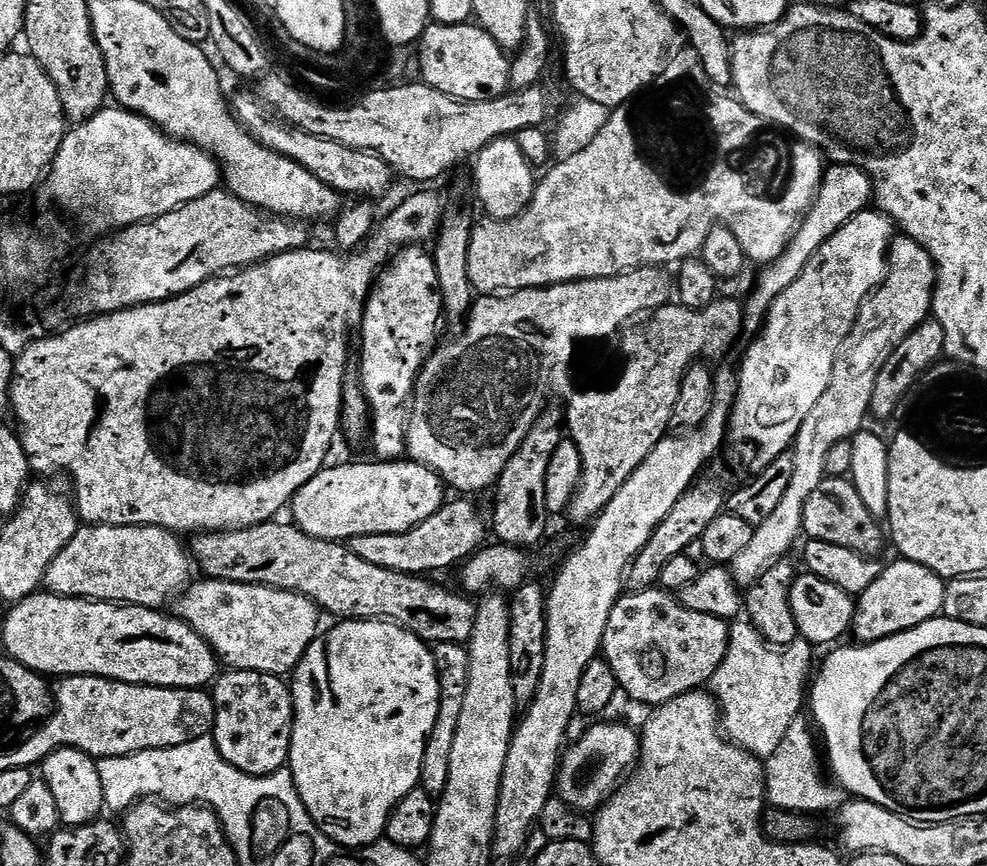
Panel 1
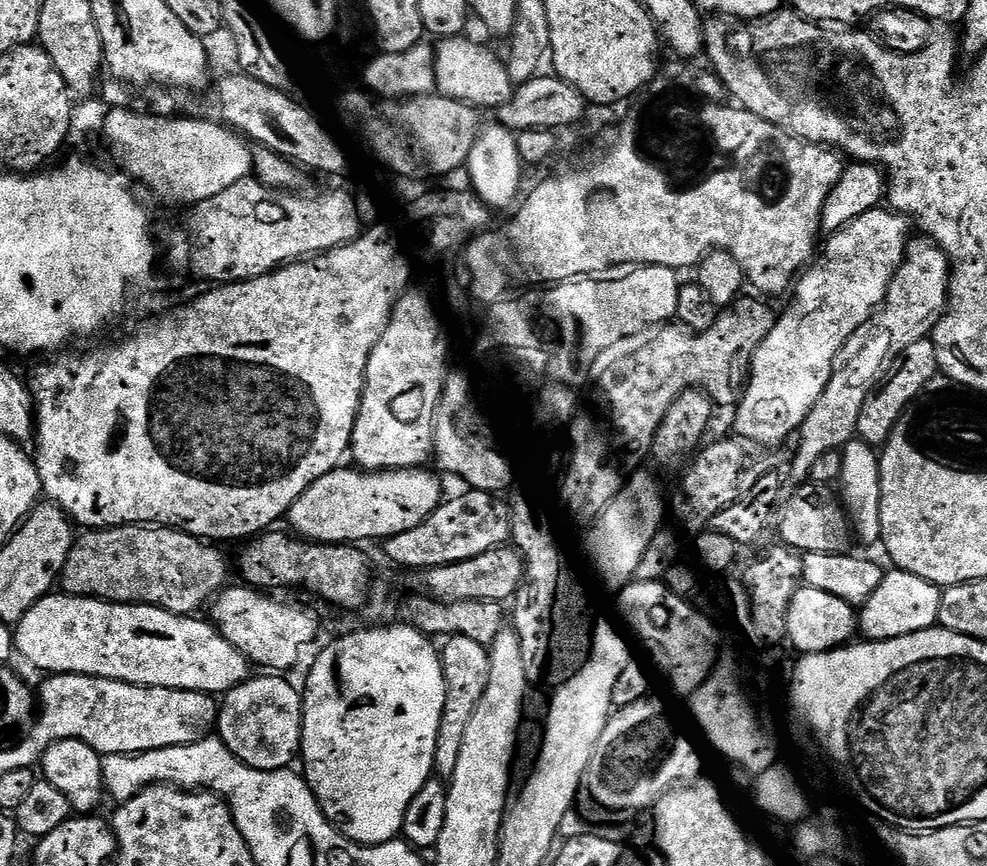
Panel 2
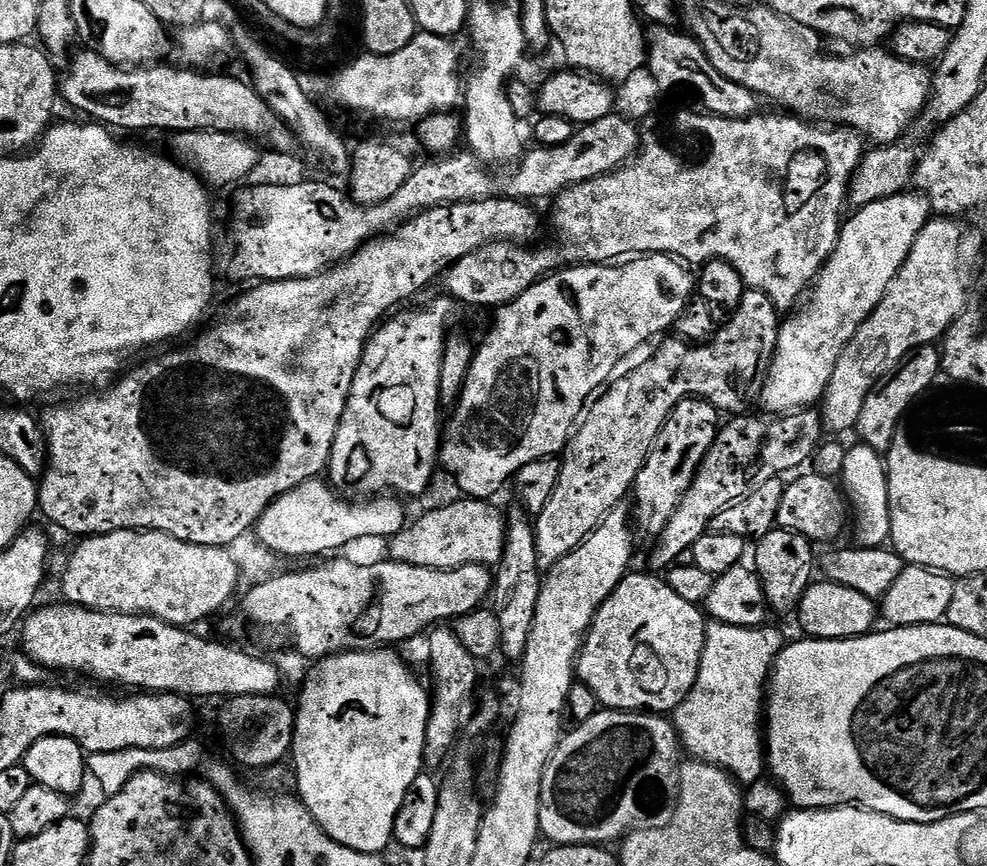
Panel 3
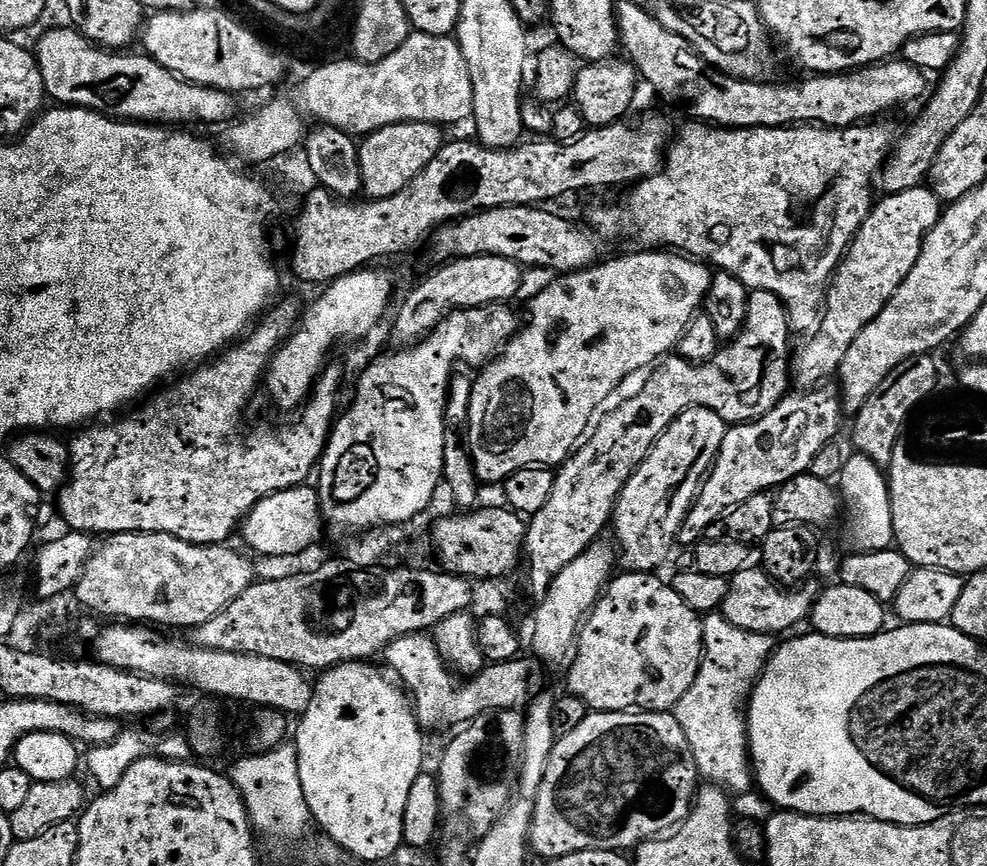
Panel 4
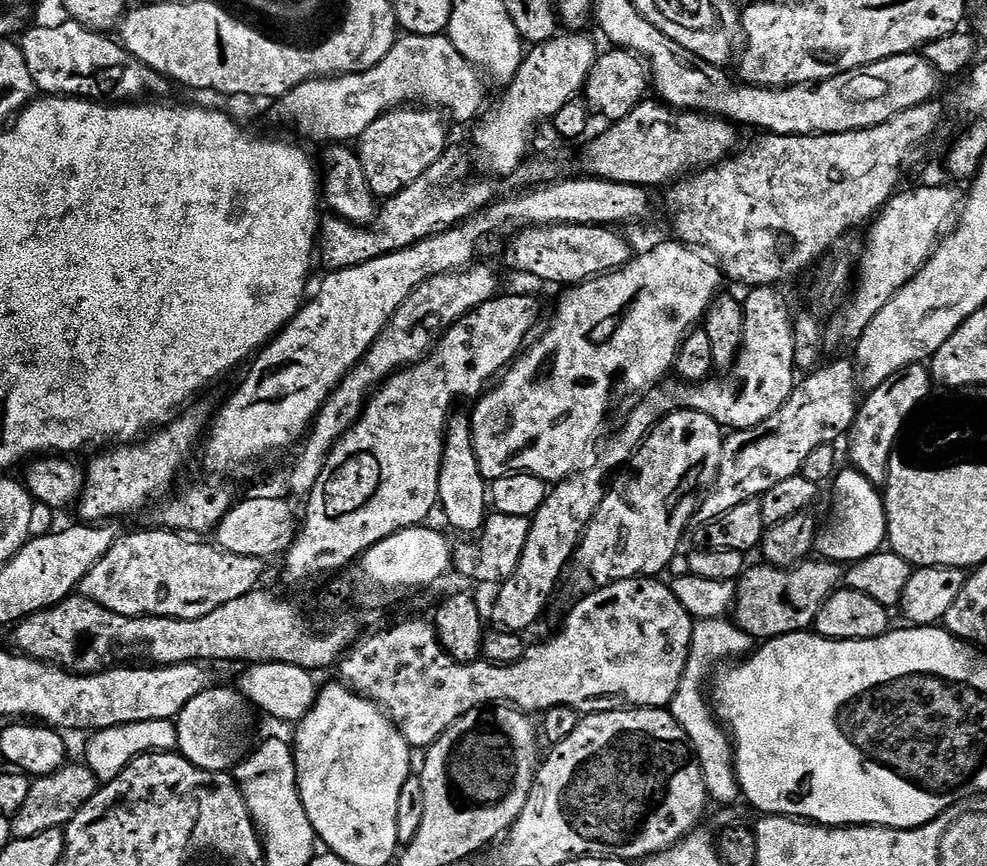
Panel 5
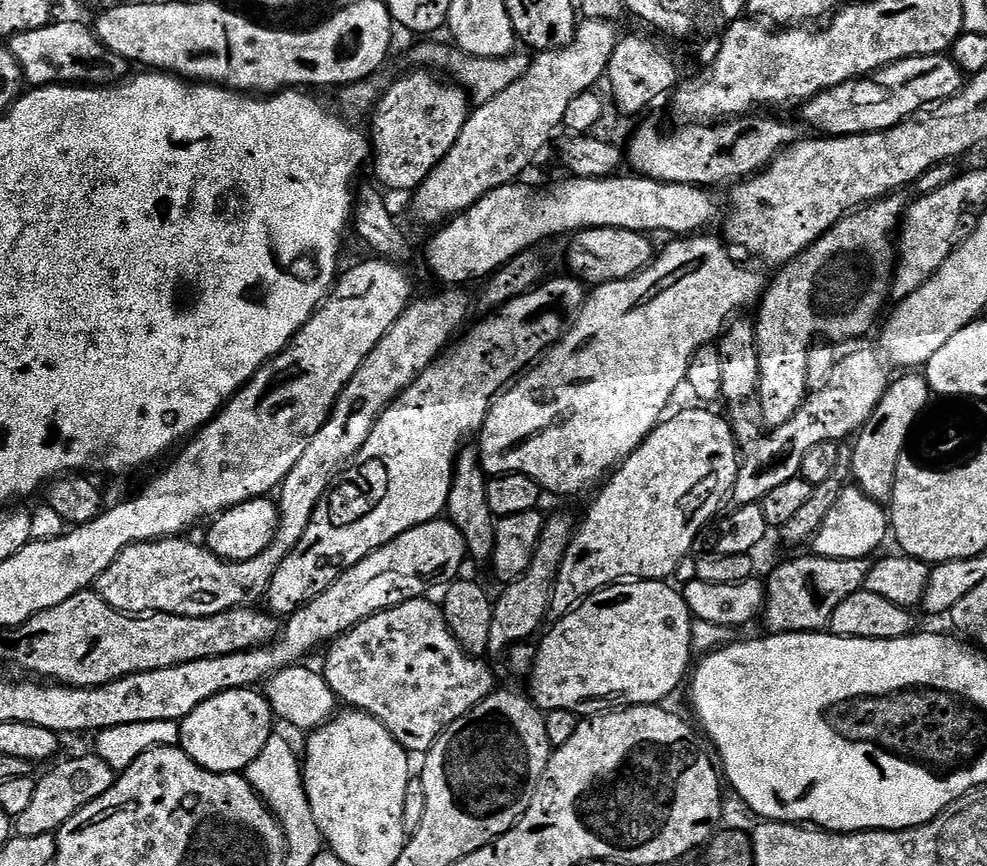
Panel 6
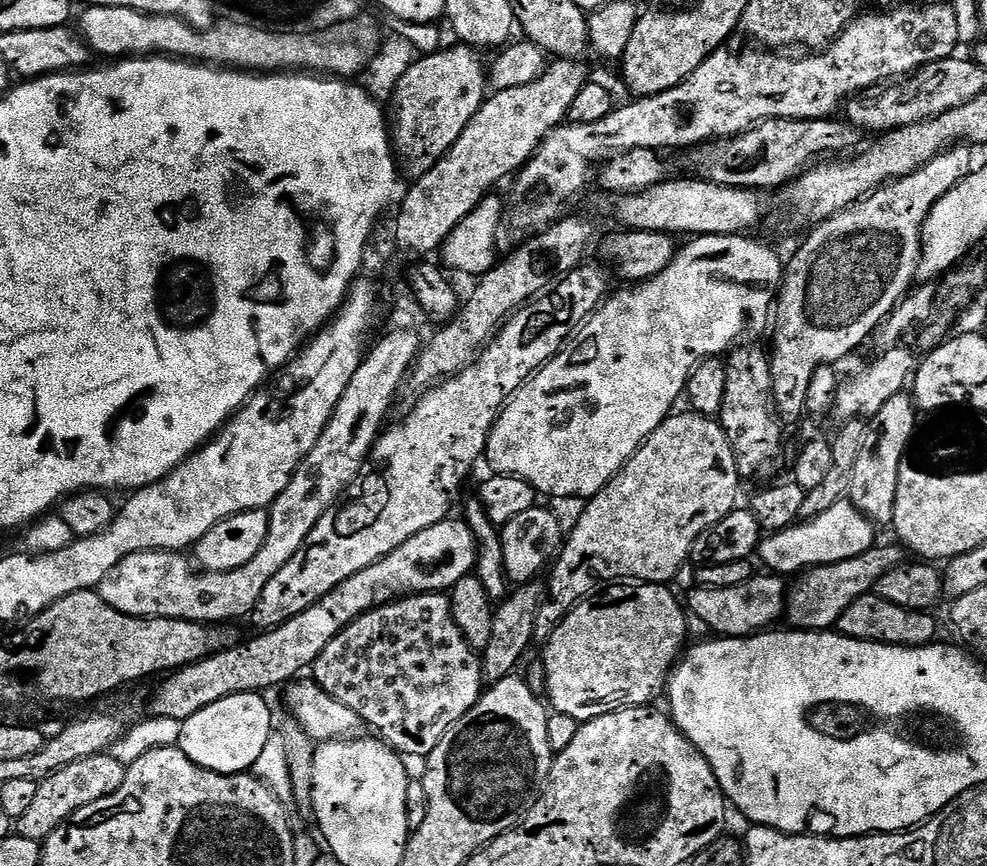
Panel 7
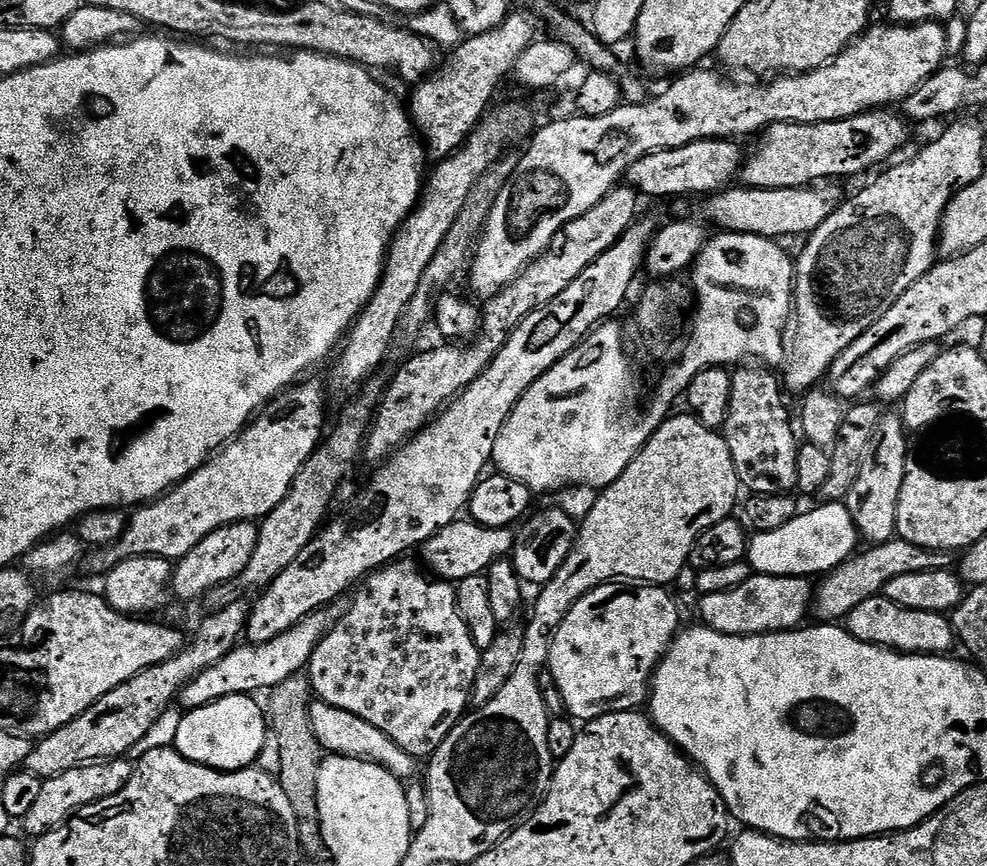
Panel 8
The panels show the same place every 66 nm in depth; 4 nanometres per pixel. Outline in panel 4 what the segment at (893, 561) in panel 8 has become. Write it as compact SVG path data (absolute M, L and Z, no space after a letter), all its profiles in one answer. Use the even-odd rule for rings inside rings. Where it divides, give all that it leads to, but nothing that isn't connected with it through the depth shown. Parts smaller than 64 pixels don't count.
M749 566L730 577L722 613L725 619L742 630L776 638L780 636L779 632L788 632L791 628L798 627L803 620L805 623L811 617L817 595L818 588L815 588L812 582L787 588L769 578L763 567Z

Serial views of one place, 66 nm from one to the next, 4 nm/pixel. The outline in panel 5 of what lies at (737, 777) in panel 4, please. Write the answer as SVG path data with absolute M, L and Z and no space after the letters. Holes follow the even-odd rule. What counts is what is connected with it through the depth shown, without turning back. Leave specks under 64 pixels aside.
M728 618L702 619L693 623L691 650L682 682L669 704L668 710L677 722L686 730L687 738L692 744L703 776L706 778L708 795L713 803L720 806L732 806L741 801L740 783L736 776L735 745L732 743L725 727L716 719L713 707L700 690L700 682L707 676L708 670L724 660L736 660L749 655L756 646L752 636Z

